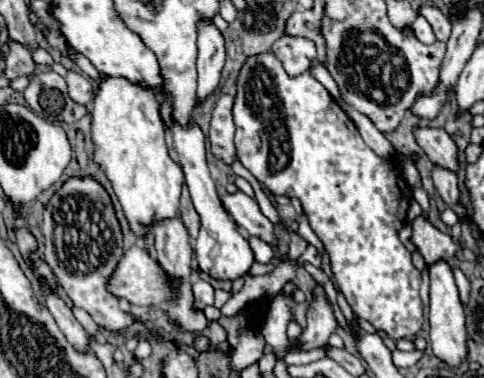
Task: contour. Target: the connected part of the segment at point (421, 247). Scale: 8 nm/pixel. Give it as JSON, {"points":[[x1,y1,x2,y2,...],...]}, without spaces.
{"points":[[424,217,414,219,412,241,428,265,438,259,450,259,450,257,458,255,458,251,464,247,462,243,456,243,450,235,446,235,446,233,438,231,434,225,430,225]]}

